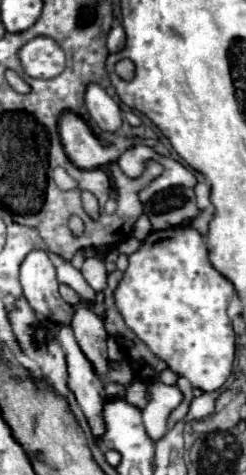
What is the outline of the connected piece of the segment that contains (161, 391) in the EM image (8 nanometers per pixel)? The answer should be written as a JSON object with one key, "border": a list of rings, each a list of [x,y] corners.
{"border":[[[161,382],[148,384],[151,399],[143,411],[143,423],[147,429],[147,435],[153,441],[159,441],[167,433],[165,417],[183,401],[183,393],[176,385],[165,385]]]}

